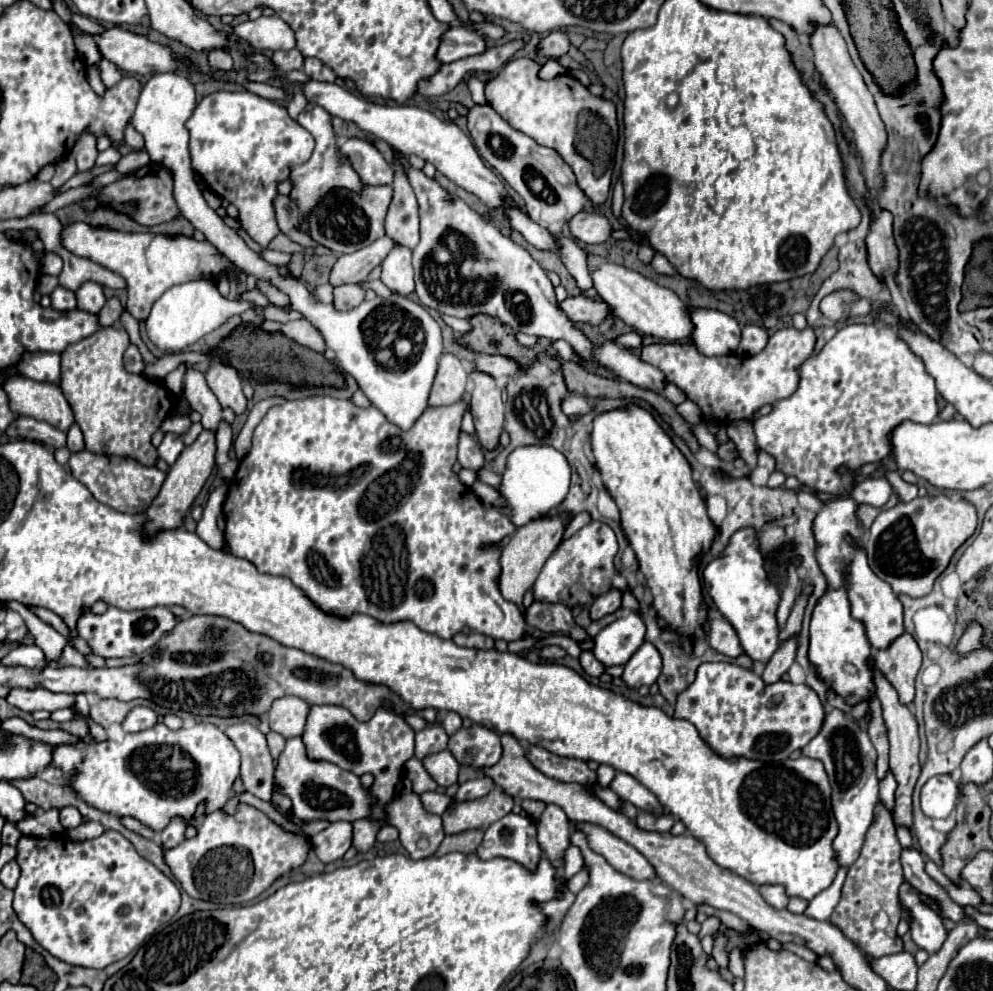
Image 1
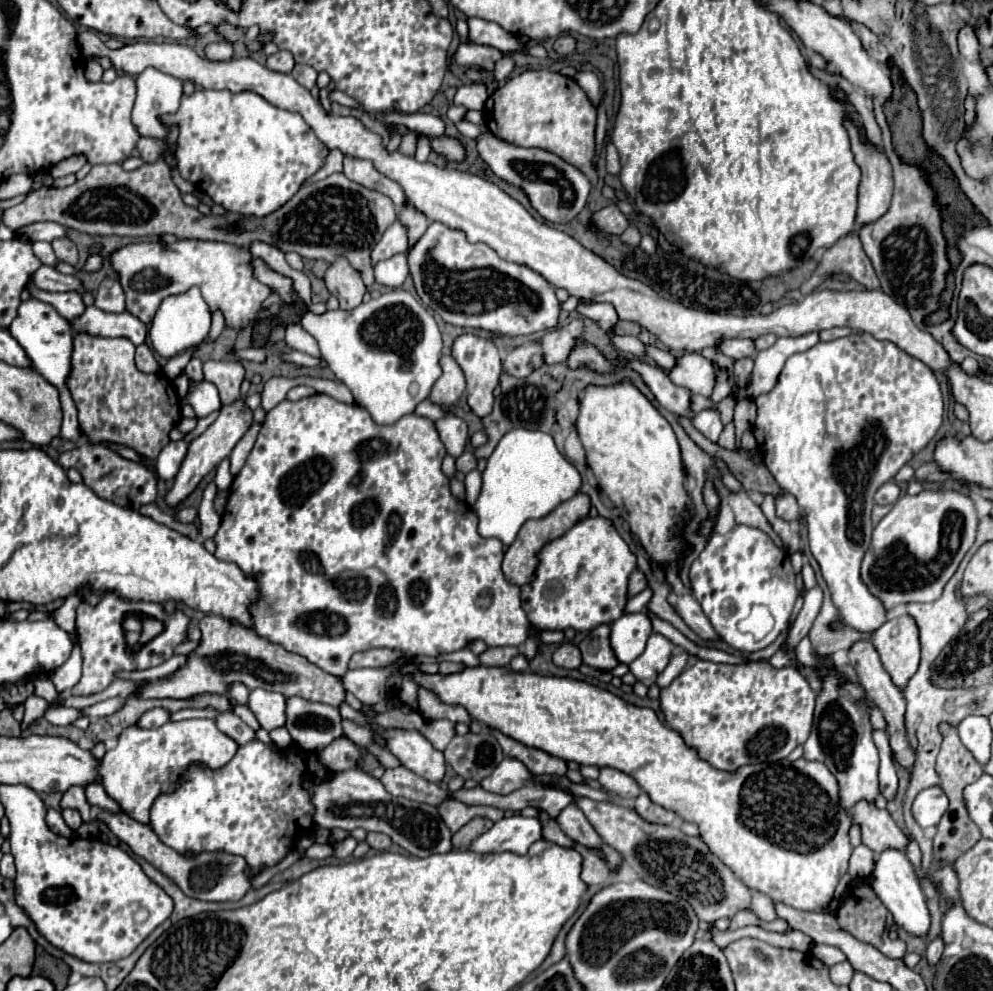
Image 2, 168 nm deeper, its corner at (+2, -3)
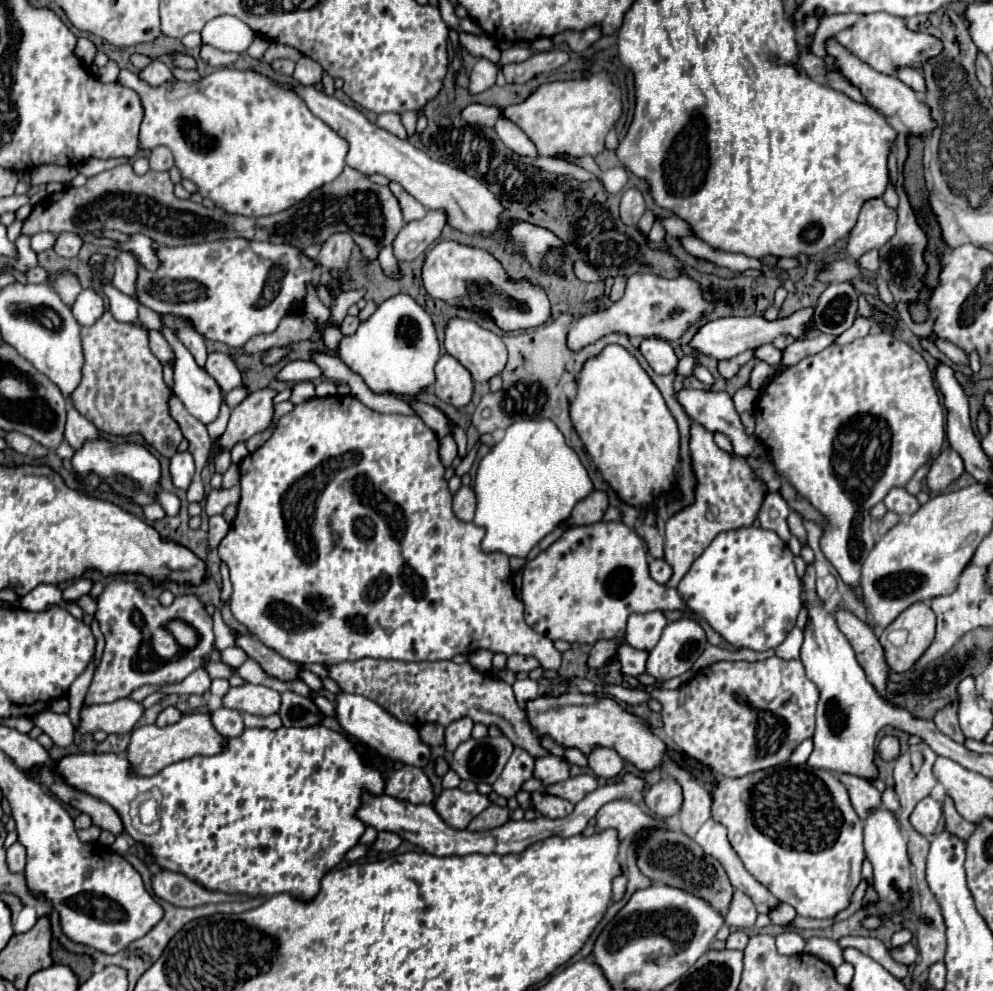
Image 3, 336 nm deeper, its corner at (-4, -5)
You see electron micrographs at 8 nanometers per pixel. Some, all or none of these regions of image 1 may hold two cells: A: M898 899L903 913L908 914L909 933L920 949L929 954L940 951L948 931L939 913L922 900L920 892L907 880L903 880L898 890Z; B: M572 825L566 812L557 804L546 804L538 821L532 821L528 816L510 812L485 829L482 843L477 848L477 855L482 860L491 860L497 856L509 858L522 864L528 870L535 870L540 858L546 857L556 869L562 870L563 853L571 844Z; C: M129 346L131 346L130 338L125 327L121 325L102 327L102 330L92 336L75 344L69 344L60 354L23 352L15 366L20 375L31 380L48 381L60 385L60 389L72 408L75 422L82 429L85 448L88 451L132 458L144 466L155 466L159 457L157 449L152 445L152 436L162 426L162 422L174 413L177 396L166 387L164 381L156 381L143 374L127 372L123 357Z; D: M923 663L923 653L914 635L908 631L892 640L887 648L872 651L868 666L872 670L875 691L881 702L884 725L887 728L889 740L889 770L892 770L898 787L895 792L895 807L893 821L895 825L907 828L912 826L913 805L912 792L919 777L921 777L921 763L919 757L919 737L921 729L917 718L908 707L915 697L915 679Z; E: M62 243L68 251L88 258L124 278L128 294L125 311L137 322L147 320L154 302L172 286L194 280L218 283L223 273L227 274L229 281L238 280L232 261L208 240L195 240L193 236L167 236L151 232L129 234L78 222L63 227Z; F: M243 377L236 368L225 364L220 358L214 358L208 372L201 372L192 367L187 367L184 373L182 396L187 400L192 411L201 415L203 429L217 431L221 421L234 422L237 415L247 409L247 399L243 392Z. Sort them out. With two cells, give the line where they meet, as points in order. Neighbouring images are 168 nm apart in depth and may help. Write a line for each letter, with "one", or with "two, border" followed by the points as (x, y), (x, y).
A: one
B: two, border (535, 821), (536, 841), (544, 856)
C: two, border (60, 354), (60, 369), (59, 383)
D: two, border (872, 656), (875, 667), (893, 687), (899, 700), (907, 705)
E: one
F: two, border (205, 374), (205, 382), (217, 401), (223, 407), (229, 407), (236, 415)

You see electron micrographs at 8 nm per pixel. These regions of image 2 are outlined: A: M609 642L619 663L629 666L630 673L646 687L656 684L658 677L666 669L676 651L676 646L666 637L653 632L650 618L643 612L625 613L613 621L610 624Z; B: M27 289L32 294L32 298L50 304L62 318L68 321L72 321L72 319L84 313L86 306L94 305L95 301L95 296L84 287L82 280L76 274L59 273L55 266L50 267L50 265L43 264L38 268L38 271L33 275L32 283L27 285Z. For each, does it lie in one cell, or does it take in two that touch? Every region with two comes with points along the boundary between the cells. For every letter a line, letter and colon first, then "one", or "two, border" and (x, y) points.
A: two, border (652, 631), (646, 640), (643, 650), (629, 665)
B: two, border (32, 283), (44, 290), (74, 291), (86, 305)

